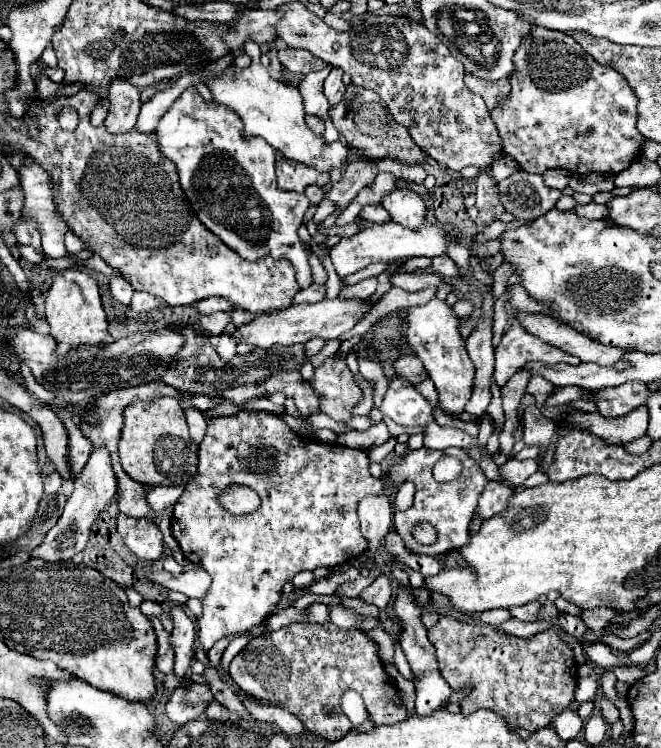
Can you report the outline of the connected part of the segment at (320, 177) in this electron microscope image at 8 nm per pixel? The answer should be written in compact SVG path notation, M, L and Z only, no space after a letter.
M278 160L276 164L276 176L278 176L278 188L280 190L292 190L298 194L304 194L304 190L310 184L324 186L328 182L328 174L316 172L314 168L308 168L304 164L292 162L292 160Z

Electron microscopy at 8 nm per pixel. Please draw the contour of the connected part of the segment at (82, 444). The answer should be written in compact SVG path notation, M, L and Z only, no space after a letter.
M66 412L66 418L62 420L64 426L68 428L70 434L70 462L72 462L72 470L80 474L80 470L84 468L84 462L88 462L88 454L92 454L92 444L80 434L80 430L76 430L76 424L72 420L72 412Z

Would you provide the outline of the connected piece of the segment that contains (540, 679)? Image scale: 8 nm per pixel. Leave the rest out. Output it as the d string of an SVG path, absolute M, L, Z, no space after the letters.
M440 616L438 624L430 628L430 642L436 648L438 670L450 688L454 692L468 690L460 700L464 714L492 710L500 714L508 726L538 730L574 700L578 666L574 650L560 638L560 632L564 632L562 626L552 624L536 636L518 638L490 626L474 632L472 622Z

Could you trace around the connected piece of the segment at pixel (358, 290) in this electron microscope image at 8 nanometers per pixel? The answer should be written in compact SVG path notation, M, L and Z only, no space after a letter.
M368 278L354 286L344 286L340 290L340 298L370 298L376 292L376 284L376 278Z

